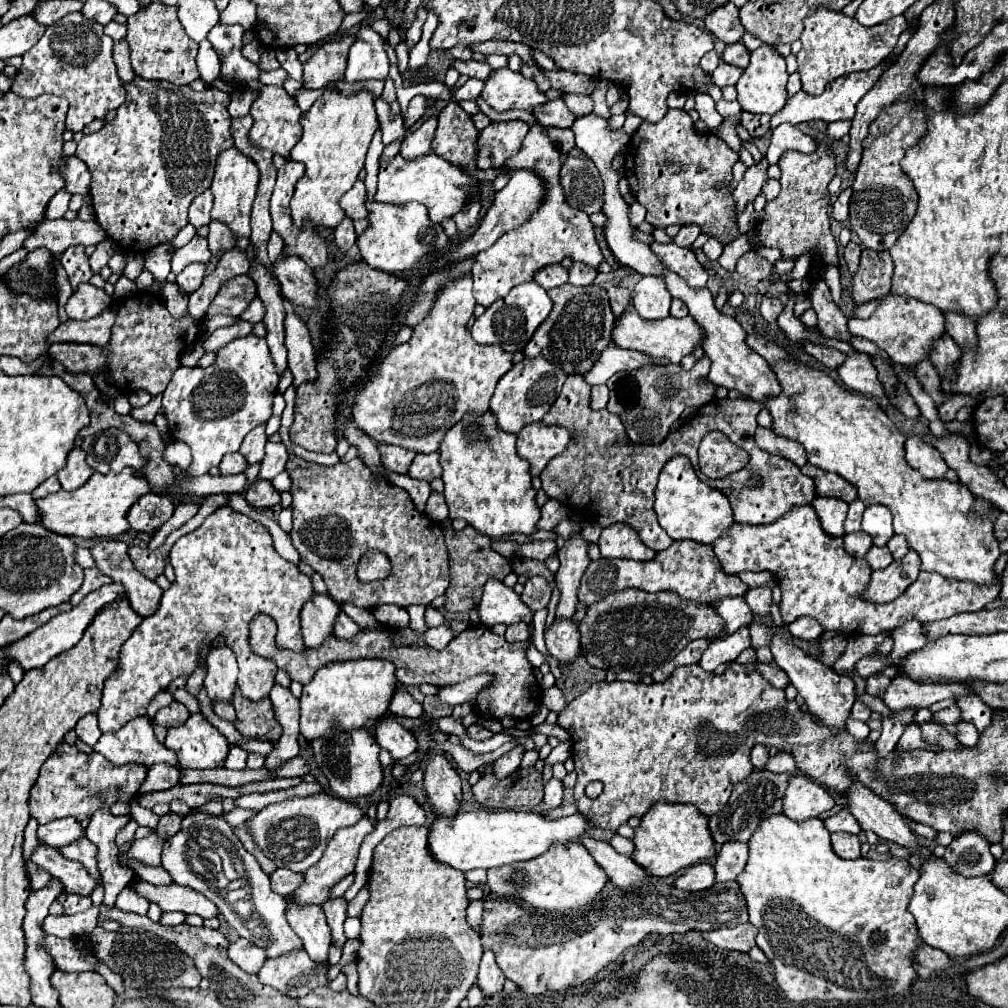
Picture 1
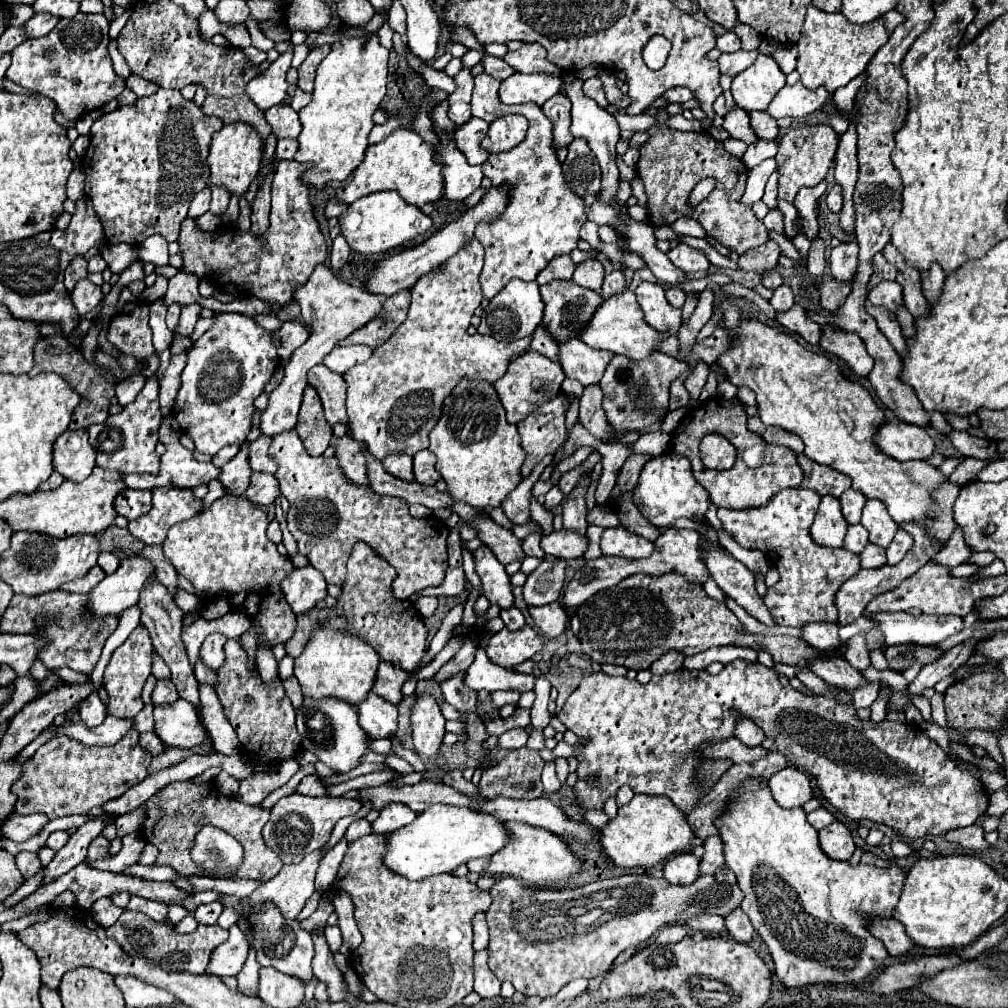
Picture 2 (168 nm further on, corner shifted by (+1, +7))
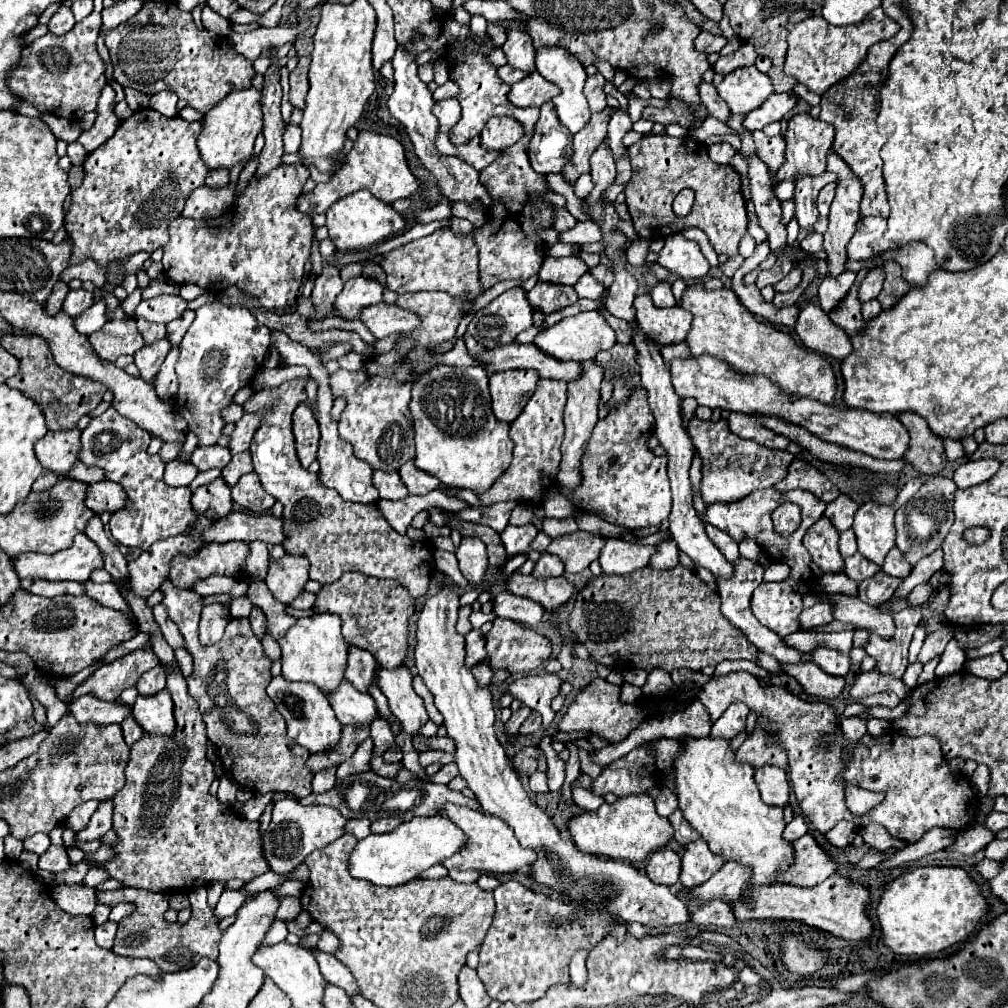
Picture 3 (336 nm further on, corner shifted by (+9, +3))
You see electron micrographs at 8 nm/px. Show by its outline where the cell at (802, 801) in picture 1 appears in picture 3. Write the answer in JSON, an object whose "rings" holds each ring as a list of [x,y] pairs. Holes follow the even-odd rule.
{"rings":[[[764,765],[754,771],[754,781],[756,781],[756,785],[760,789],[760,797],[766,805],[784,807],[788,803],[790,785],[788,785],[788,775],[784,769],[778,769],[774,765]]]}

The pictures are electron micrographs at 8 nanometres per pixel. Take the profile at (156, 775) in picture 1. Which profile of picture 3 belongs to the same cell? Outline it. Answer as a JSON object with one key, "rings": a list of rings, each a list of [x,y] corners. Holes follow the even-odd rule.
{"rings":[[[126,717],[126,721],[120,723],[122,731],[124,731],[124,741],[126,745],[132,745],[134,741],[138,741],[138,737],[142,737],[142,727],[132,719],[132,717]]]}

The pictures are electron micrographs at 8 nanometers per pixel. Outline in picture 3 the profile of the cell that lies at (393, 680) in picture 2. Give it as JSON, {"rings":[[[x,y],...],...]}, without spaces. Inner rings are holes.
{"rings":[[[348,645],[348,661],[344,677],[358,689],[366,691],[370,683],[374,683],[374,673],[378,671],[378,663],[374,661],[372,653],[366,653],[360,647]]]}

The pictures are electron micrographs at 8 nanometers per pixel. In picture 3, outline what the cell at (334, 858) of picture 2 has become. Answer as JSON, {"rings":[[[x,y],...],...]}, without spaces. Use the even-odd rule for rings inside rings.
{"rings":[[[352,819],[346,825],[346,831],[352,833],[356,839],[364,839],[370,835],[370,821],[366,819]]]}

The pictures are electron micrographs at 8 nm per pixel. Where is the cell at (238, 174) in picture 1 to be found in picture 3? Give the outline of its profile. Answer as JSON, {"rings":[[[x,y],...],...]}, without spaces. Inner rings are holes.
{"rings":[[[250,87],[250,89],[240,89],[228,93],[214,109],[210,109],[204,119],[202,119],[202,133],[198,137],[198,149],[202,153],[204,163],[208,169],[232,169],[236,161],[242,161],[250,157],[254,149],[254,139],[262,131],[262,109],[260,109],[260,91]]]}

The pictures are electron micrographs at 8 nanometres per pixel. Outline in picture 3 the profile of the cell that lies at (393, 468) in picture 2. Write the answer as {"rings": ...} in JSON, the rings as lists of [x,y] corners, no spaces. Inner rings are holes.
{"rings":[[[374,471],[374,487],[380,493],[380,499],[404,499],[408,495],[406,485],[402,485],[402,479],[398,477],[398,471],[394,473],[382,473],[382,471]]]}

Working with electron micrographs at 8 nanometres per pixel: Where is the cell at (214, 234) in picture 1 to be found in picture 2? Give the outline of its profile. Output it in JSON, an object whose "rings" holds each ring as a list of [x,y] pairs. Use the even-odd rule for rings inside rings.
{"rings":[[[210,185],[212,189],[212,205],[210,205],[210,213],[214,215],[224,215],[226,209],[228,209],[228,201],[230,201],[230,195],[226,193],[226,189],[222,187],[216,187],[216,185]]]}

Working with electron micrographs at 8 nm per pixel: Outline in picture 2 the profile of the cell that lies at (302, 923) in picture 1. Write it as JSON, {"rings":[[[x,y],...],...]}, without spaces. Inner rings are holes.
{"rings":[[[312,931],[312,941],[314,941],[314,959],[312,959],[312,971],[314,975],[328,985],[328,999],[330,1001],[342,1001],[344,991],[342,991],[342,973],[338,971],[332,951],[328,949],[328,943],[322,933]]]}

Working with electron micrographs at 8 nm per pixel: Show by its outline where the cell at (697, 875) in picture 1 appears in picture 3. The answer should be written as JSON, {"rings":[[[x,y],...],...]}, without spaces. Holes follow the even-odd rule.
{"rings":[[[664,847],[650,855],[646,865],[646,875],[650,877],[650,881],[672,887],[678,881],[678,873],[680,873],[680,857],[670,847]]]}

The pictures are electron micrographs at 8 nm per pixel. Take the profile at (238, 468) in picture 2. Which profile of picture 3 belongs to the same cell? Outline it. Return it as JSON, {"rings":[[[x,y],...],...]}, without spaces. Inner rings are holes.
{"rings":[[[218,477],[216,481],[202,485],[192,495],[192,509],[196,515],[204,515],[208,519],[222,519],[232,509],[230,487]]]}

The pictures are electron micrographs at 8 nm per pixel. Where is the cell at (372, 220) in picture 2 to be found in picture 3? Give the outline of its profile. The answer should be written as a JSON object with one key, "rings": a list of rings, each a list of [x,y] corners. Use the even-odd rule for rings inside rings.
{"rings":[[[356,191],[352,195],[342,197],[342,201],[336,201],[326,211],[326,227],[328,237],[336,245],[338,251],[364,251],[370,249],[406,229],[406,221],[400,213],[396,213],[388,203],[378,201],[372,193]]]}

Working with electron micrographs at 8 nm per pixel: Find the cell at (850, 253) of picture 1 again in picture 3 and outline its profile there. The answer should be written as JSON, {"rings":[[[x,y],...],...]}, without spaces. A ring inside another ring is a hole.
{"rings":[[[846,271],[838,277],[824,277],[824,281],[820,283],[820,289],[818,289],[818,303],[822,305],[822,309],[826,313],[836,309],[838,303],[848,295],[854,281],[856,281],[854,271]]]}

